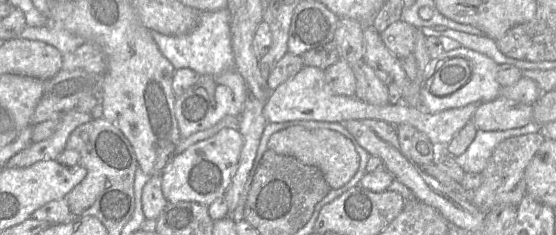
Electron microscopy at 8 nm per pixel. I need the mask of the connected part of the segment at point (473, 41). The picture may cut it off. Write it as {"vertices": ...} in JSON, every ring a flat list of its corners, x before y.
{"vertices":[[425,26,425,27,422,27,420,30,426,37,447,36,453,40,456,40,461,44,461,46,477,51,479,53,482,53,490,57,498,65,511,64,517,67,517,60,515,58,511,58,504,55,499,50,496,40,488,36,478,36,474,34,457,31,451,28,446,28,443,31,438,31,438,30,435,30,434,28]]}

